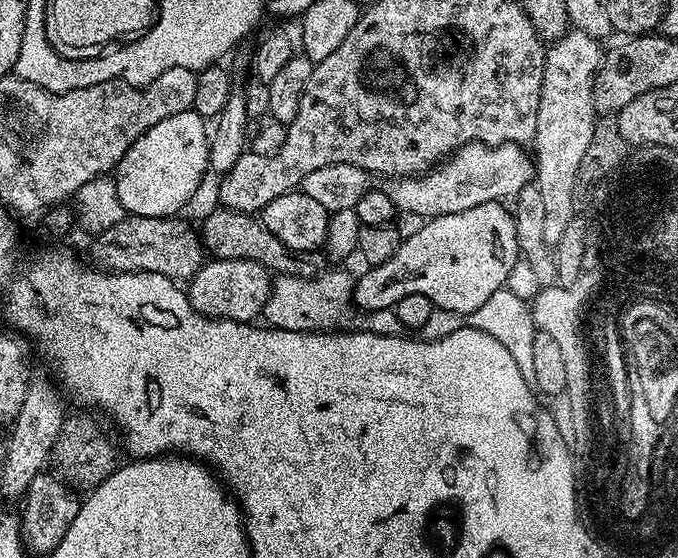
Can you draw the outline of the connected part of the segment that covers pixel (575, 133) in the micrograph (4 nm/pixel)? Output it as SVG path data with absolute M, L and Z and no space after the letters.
M570 30L560 40L551 41L544 54L542 90L538 98L538 122L536 123L536 160L534 156L534 181L541 188L546 218L543 220L545 242L555 246L566 226L574 223L577 215L574 204L574 188L578 178L582 156L596 129L598 105L596 81L606 55L601 41Z

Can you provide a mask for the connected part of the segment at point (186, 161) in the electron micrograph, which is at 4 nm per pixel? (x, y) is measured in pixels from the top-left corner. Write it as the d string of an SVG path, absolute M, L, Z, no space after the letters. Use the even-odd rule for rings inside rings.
M194 110L182 114L170 114L170 118L162 118L158 126L150 126L146 134L142 134L126 150L126 154L116 163L114 179L118 190L118 202L122 202L125 213L130 216L145 216L158 218L159 216L175 217L188 204L188 199L200 188L204 180L204 171L209 171L208 142L210 128L205 117L199 116Z

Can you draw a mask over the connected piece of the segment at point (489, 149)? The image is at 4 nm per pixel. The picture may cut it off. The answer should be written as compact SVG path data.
M472 141L457 148L451 158L445 159L427 174L399 179L390 188L389 196L401 213L410 212L419 218L460 213L490 200L498 202L508 196L514 198L530 176L530 160L523 152L516 144L487 145Z

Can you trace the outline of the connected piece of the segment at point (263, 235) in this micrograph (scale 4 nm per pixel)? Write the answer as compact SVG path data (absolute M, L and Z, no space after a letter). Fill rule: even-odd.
M219 210L220 212L212 212L204 220L204 232L202 228L202 243L209 253L217 260L233 260L234 258L242 258L243 260L253 260L262 266L266 266L268 271L279 275L292 275L303 277L316 277L321 274L324 267L324 260L320 254L316 252L292 252L282 242L278 242L278 238L274 238L274 234L270 234L270 230L266 230L266 226L255 215L246 212L230 212L227 210Z

